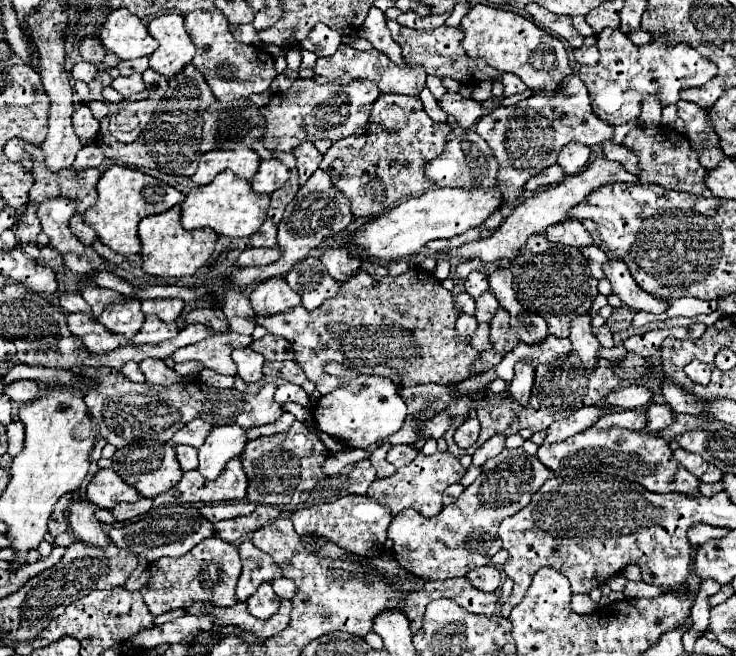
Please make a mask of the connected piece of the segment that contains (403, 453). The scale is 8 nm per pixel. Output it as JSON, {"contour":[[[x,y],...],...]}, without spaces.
{"contour":[[[401,444],[401,446],[393,446],[389,452],[387,452],[387,462],[391,462],[393,466],[401,468],[405,464],[409,464],[413,458],[417,456],[417,450],[407,446],[407,444]]]}

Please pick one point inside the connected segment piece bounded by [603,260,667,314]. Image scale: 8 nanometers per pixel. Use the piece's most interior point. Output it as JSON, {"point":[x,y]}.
{"point":[624,286]}

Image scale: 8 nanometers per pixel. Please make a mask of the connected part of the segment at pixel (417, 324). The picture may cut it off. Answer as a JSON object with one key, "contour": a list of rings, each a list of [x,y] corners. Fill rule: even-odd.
{"contour":[[[409,264],[409,270],[401,276],[371,276],[367,272],[359,272],[355,276],[349,276],[345,282],[341,282],[341,288],[335,298],[325,300],[321,308],[317,310],[305,310],[303,306],[295,306],[281,314],[269,314],[269,316],[255,316],[255,322],[263,326],[269,334],[283,336],[287,342],[291,342],[295,352],[295,362],[303,368],[307,380],[315,382],[315,388],[321,394],[329,394],[331,380],[325,374],[321,364],[321,332],[339,332],[343,330],[343,344],[339,346],[339,362],[349,364],[357,372],[365,374],[381,374],[391,378],[397,386],[417,386],[417,384],[459,384],[465,378],[469,378],[469,364],[477,358],[477,350],[469,344],[465,344],[455,334],[455,320],[459,316],[459,310],[453,302],[453,296],[449,290],[441,286],[437,278],[433,278],[431,272],[425,272],[419,264]]]}

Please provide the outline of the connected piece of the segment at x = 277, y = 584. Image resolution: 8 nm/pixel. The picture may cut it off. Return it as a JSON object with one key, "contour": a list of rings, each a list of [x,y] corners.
{"contour":[[[275,578],[271,580],[271,586],[273,586],[273,592],[279,596],[279,598],[285,598],[285,600],[291,600],[293,598],[293,580],[289,578]]]}

